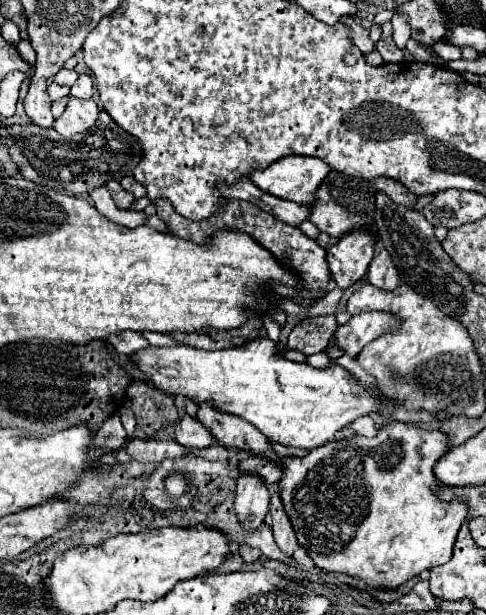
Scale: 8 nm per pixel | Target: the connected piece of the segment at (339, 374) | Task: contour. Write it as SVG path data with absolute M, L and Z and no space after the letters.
M267 335L255 339L255 341L247 343L247 345L243 345L241 349L231 347L231 349L223 349L223 351L203 351L203 349L185 347L185 345L173 345L173 347L153 347L153 345L147 345L147 347L143 347L143 349L135 351L135 353L131 355L131 361L139 367L139 371L145 375L147 383L151 383L155 389L159 389L159 391L163 391L163 393L167 393L167 395L171 395L171 397L183 395L183 397L187 397L187 399L193 399L195 403L211 403L215 409L219 409L219 411L223 411L223 413L237 415L237 417L249 421L251 425L255 425L271 443L281 443L281 445L287 445L287 447L317 449L317 447L325 445L327 441L331 441L333 435L335 435L339 429L343 429L345 425L353 423L357 417L361 417L361 415L371 415L371 413L373 413L373 407L375 407L377 403L387 403L387 405L391 405L391 401L389 401L387 397L383 397L381 393L379 393L379 397L377 397L377 395L371 395L369 391L363 391L363 389L361 389L361 395L359 395L359 397L353 397L353 393L351 393L351 383L349 383L349 377L351 377L351 375L349 375L349 371L345 371L341 365L333 365L333 367L325 367L325 369L313 369L313 367L309 367L307 363L293 363L293 361L289 361L289 359L285 359L285 357L275 355L275 343L273 343Z

